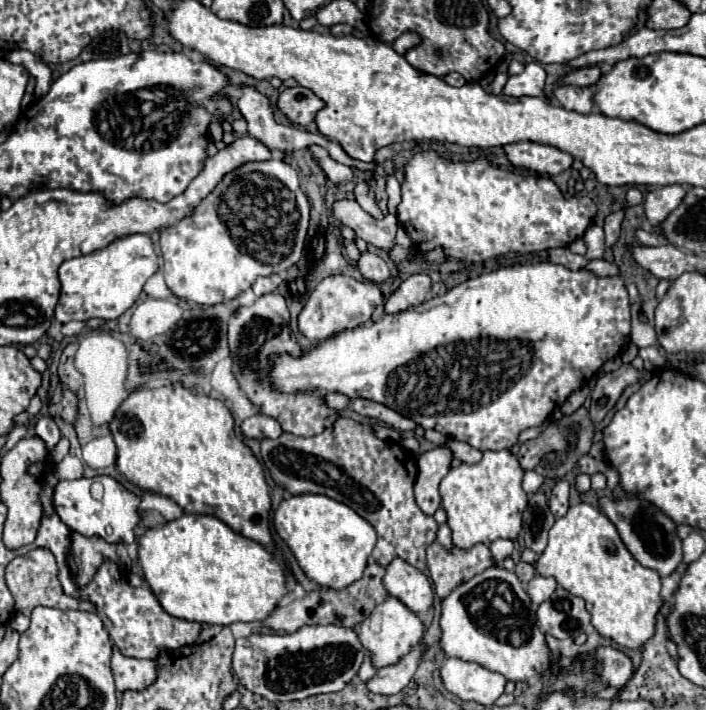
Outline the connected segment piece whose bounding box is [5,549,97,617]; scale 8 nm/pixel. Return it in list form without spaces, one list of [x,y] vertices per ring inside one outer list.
[[[33,549],[21,557],[15,557],[9,567],[7,567],[7,587],[15,599],[15,611],[23,615],[31,615],[31,611],[39,605],[43,607],[55,607],[55,609],[79,609],[79,611],[97,611],[93,603],[87,599],[77,599],[77,597],[67,597],[61,593],[61,585],[57,581],[57,565],[53,553],[49,549]]]

